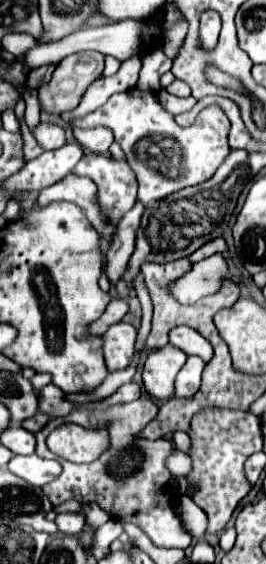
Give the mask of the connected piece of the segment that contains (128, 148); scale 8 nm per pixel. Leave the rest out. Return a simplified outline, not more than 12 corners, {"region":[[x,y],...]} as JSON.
{"region":[[153,92],[71,126],[109,126],[143,206],[207,182],[229,154],[217,104],[183,128]]}

